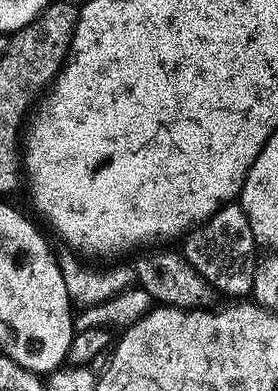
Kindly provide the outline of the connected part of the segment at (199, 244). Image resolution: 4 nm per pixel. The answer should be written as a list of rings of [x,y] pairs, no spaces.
[[[239,204],[221,206],[207,222],[191,227],[183,238],[182,255],[213,291],[236,294],[232,296],[251,295],[258,261],[258,243],[250,232],[250,220],[246,220],[246,212]]]

